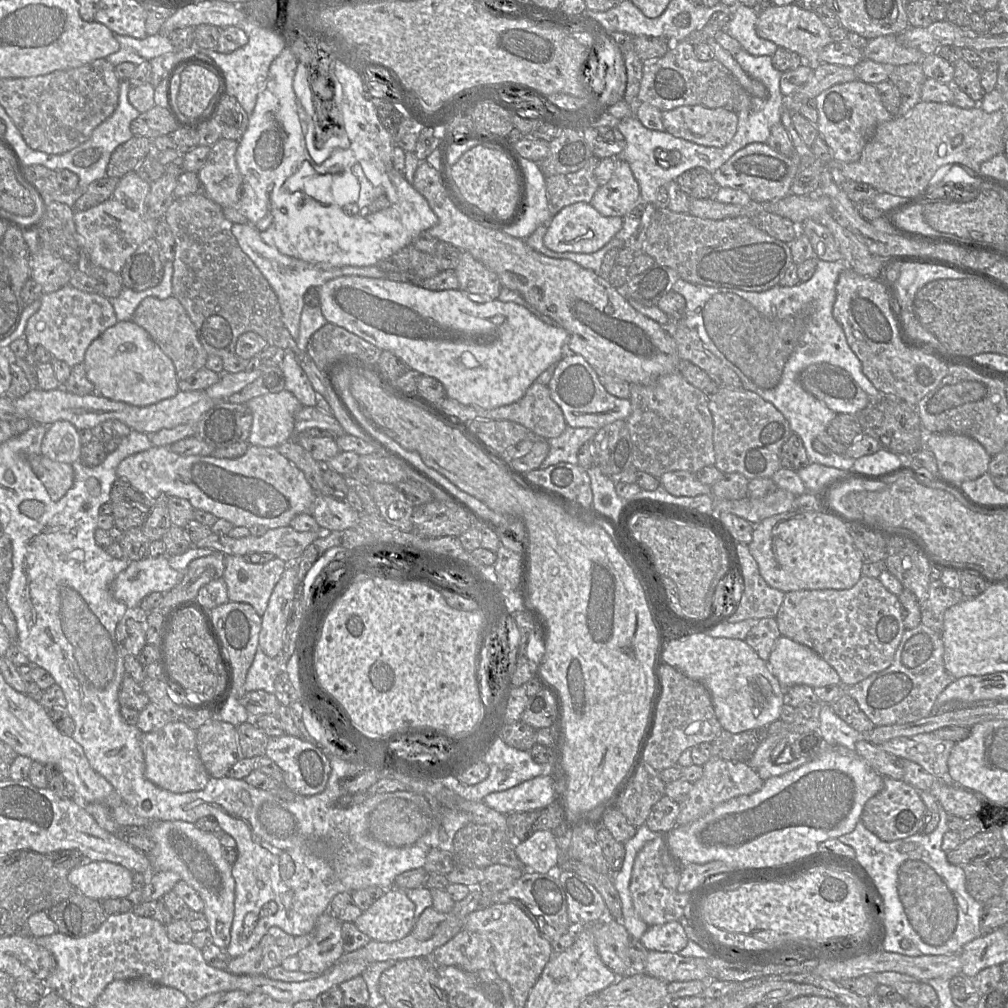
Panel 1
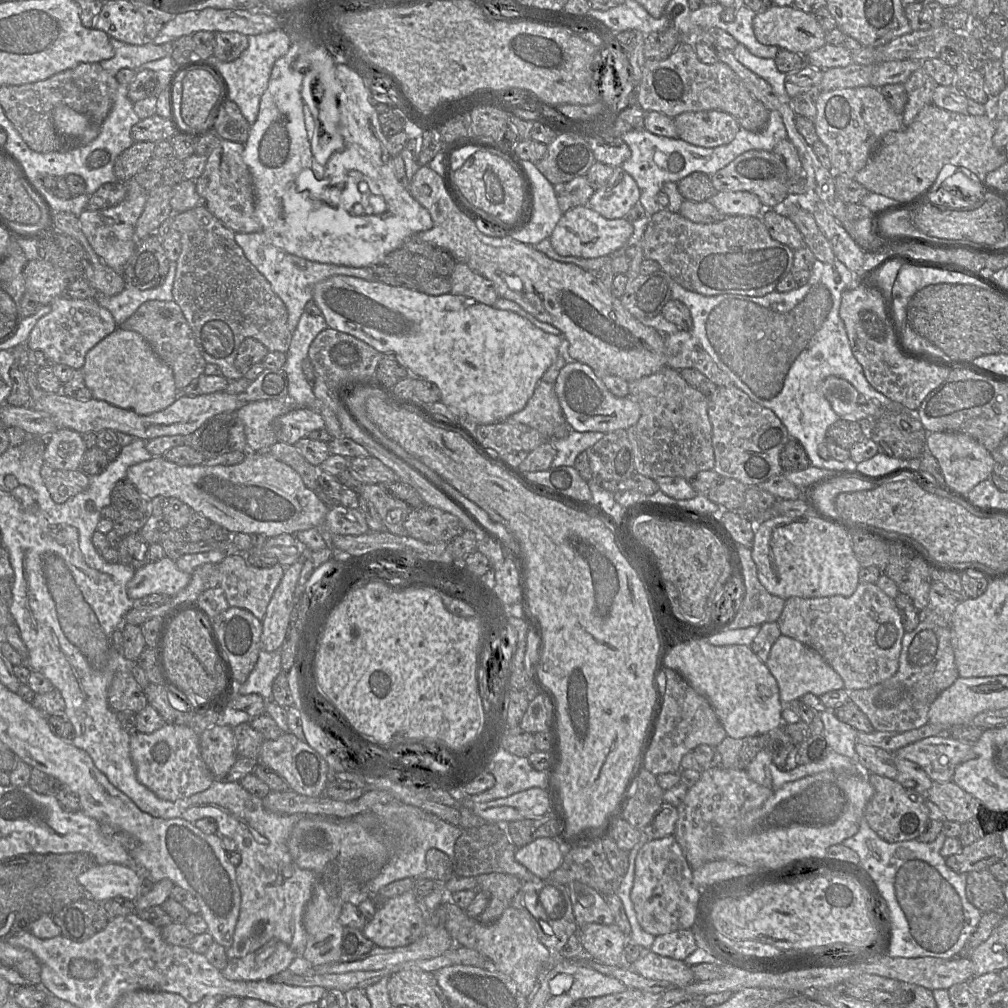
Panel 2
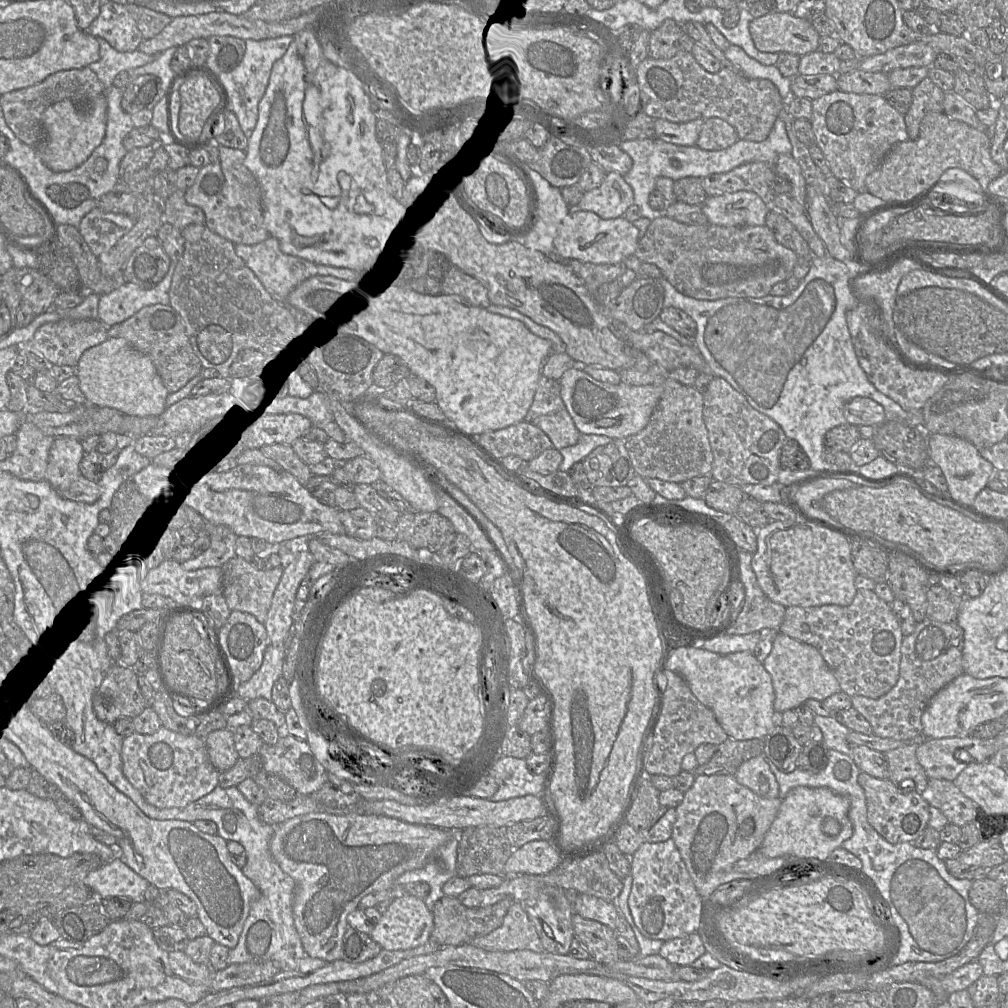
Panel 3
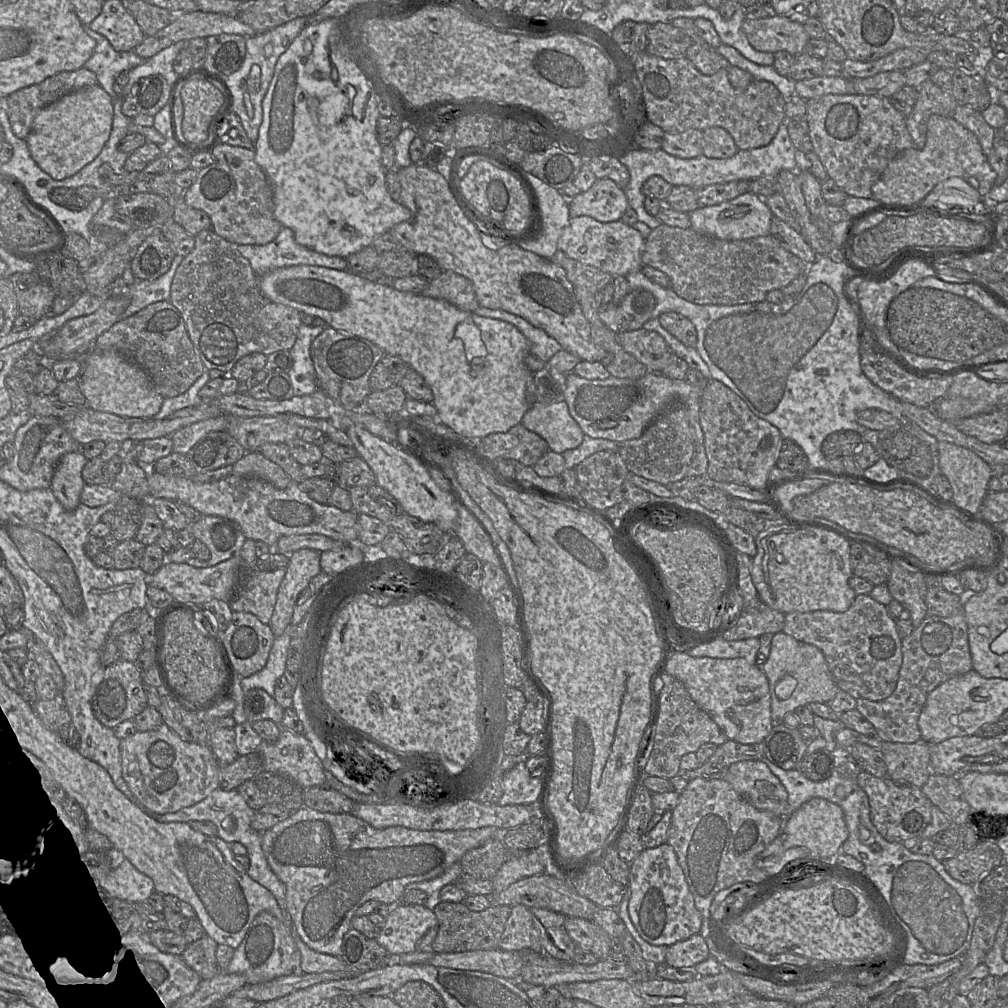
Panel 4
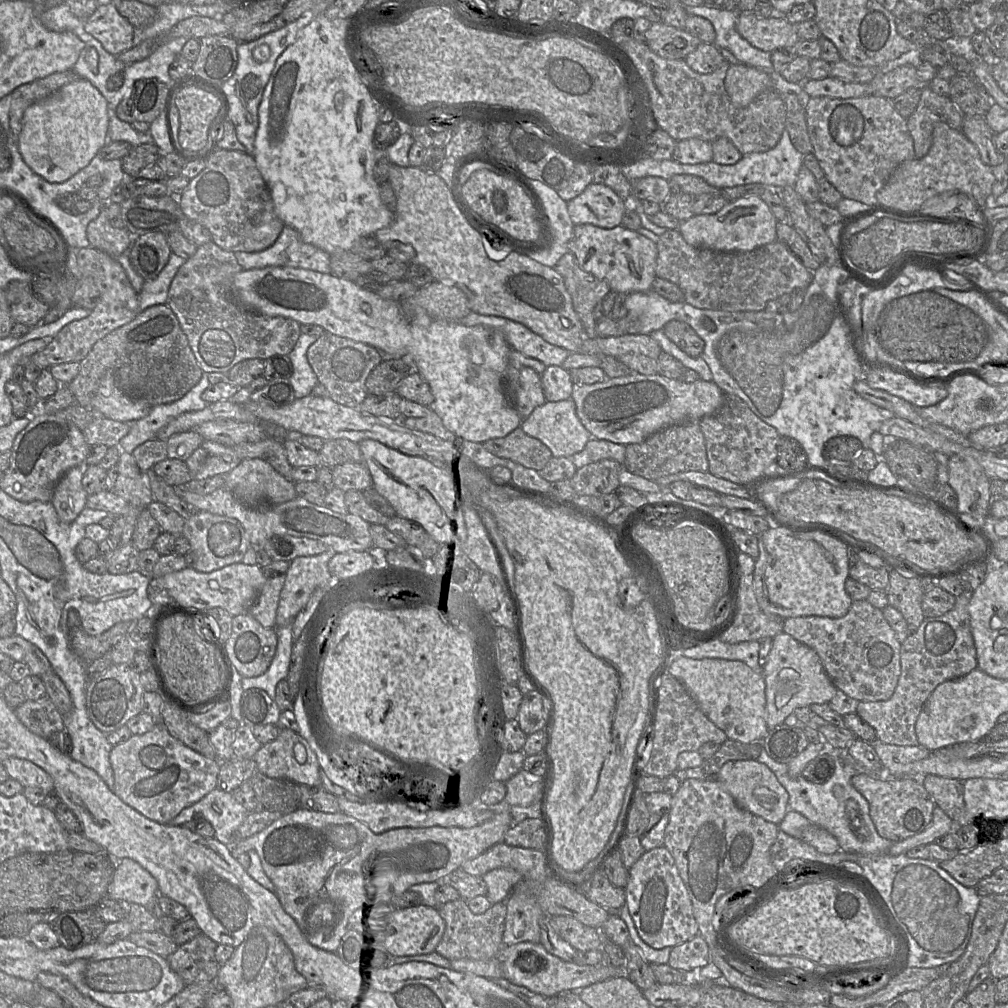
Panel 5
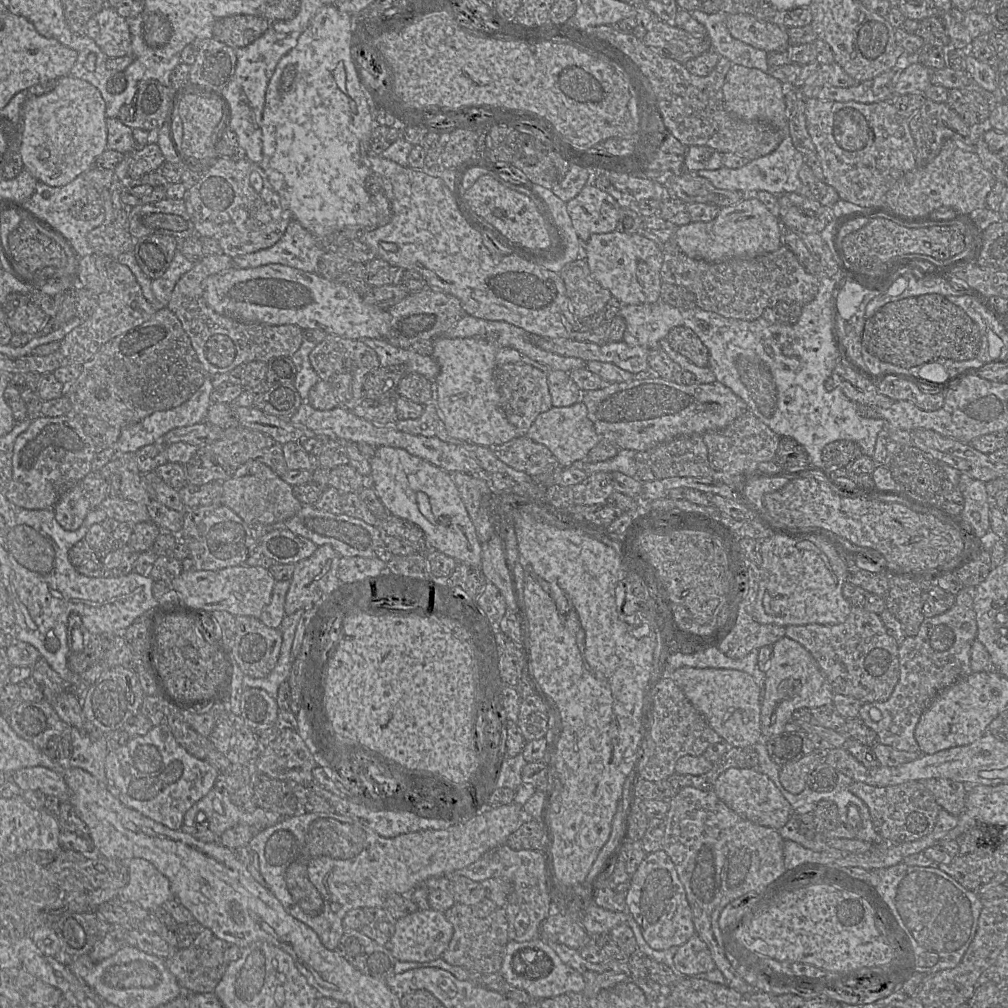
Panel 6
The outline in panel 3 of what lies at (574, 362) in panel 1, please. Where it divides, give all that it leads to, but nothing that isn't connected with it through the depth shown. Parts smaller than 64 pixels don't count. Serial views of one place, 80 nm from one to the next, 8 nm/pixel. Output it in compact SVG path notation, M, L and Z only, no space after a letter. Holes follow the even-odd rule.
M578 364L564 372L560 379L560 395L576 428L582 434L604 435L625 439L642 431L663 394L662 384L634 386L613 385L595 380Z

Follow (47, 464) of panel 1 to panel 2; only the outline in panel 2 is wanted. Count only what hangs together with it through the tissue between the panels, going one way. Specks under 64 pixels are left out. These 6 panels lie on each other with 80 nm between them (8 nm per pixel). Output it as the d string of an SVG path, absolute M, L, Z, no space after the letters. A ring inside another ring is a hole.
M44 463L40 472L51 498L56 503L63 503L89 487L89 476L80 469L57 470Z

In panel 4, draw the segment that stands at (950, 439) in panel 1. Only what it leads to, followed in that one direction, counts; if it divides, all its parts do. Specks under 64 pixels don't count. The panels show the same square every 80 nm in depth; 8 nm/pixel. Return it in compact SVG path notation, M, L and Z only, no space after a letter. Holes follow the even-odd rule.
M948 442L937 443L937 454L941 474L946 476L952 487L952 501L959 509L975 519L980 519L982 517L980 507L989 492L988 483L994 475L992 466L973 451Z

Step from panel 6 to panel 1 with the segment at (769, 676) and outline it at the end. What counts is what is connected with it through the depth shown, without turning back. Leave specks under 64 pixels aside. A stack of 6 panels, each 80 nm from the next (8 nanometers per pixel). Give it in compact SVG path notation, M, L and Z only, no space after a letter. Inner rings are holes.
M785 636L775 642L768 665L784 690L800 684L813 688L841 684L838 673L820 655Z

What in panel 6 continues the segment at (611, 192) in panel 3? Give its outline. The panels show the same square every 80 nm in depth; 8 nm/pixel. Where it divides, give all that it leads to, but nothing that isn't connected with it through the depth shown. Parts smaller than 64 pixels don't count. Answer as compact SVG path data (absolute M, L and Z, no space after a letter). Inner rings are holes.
M587 183L566 208L578 237L587 242L592 234L613 232L620 217L620 205L607 192Z

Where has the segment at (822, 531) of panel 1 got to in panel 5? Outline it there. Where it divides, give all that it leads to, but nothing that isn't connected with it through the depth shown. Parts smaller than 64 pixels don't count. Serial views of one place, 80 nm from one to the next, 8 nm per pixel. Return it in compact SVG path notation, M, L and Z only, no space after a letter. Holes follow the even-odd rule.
M772 525L758 537L754 592L761 609L783 619L803 616L841 618L853 600L845 589L849 578L848 549L820 531L796 532Z

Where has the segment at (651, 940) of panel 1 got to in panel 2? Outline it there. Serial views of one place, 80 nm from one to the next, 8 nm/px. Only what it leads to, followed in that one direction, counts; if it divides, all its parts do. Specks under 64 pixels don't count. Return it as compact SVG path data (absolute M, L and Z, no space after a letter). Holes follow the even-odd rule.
M686 929L655 936L650 950L661 956L685 961L697 948L692 929Z

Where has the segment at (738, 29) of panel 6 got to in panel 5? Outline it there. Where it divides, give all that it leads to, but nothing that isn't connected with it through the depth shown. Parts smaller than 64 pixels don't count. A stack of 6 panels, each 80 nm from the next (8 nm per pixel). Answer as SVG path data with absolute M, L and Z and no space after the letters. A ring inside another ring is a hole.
M740 12L735 27L737 32L752 46L769 53L780 48L794 48L800 41L795 25L780 14L759 18L751 12Z

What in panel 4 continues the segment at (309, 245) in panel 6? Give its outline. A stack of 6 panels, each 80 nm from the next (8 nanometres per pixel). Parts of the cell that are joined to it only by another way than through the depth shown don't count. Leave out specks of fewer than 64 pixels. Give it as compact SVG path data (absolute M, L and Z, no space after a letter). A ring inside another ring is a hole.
M282 227L277 237L264 245L238 245L241 255L246 258L256 275L279 268L296 265L320 266L340 271L347 271L345 258L326 256L299 244L294 232Z

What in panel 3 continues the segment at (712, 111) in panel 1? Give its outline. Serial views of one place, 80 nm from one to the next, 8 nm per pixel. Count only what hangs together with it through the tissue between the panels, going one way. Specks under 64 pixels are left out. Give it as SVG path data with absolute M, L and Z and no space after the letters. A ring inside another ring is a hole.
M711 117L704 120L696 146L703 150L723 150L738 140L735 128L721 118Z

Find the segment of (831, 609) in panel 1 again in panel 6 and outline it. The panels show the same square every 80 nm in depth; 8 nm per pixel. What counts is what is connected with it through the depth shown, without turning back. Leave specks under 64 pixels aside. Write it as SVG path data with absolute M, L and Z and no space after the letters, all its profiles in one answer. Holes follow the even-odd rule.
M852 607L845 622L838 625L789 625L785 636L806 648L817 662L834 694L851 696L862 703L887 700L900 676L899 644L888 633L880 615Z

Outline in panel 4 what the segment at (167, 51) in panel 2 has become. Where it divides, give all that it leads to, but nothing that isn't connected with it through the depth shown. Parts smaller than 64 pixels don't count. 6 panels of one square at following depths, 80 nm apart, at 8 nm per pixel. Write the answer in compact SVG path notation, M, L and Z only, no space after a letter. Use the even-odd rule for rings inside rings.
M83 25L83 29L96 41L94 53L83 67L96 74L97 81L106 92L113 93L116 77L123 71L132 70L145 60L134 51L116 51L103 35L91 30L89 25Z

